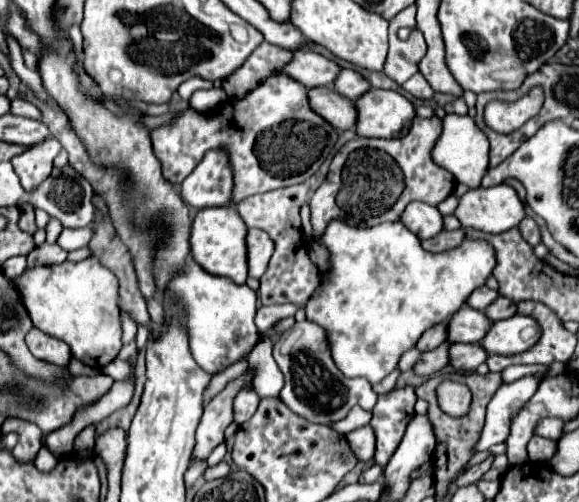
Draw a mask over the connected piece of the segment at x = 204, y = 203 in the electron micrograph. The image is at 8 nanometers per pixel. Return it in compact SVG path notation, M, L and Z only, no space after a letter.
M210 149L196 169L184 179L182 193L184 201L194 209L232 205L232 169L230 155L226 149Z

